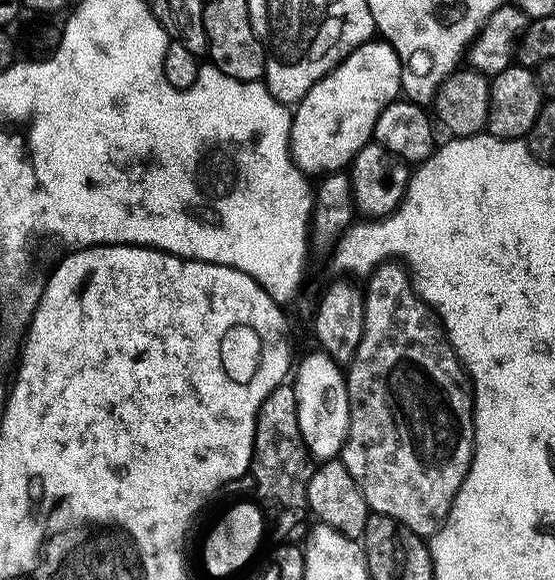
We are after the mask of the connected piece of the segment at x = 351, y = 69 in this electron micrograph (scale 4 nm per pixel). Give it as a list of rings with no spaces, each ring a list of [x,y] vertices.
[[[373,39],[359,45],[355,51],[335,69],[331,69],[324,78],[302,98],[292,113],[292,135],[290,152],[296,165],[309,175],[323,175],[344,171],[351,166],[352,160],[362,151],[362,147],[373,140],[372,132],[378,123],[378,115],[392,101],[401,96],[400,60],[398,55],[383,39]]]

